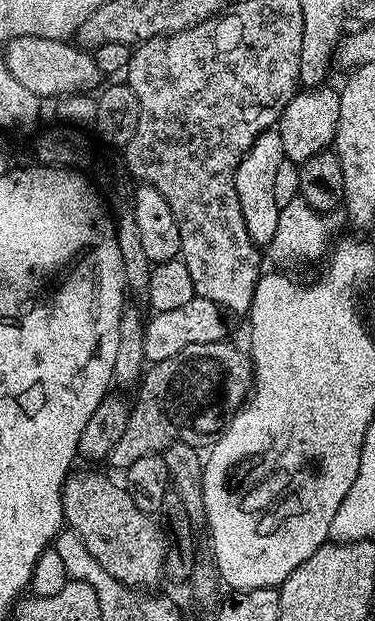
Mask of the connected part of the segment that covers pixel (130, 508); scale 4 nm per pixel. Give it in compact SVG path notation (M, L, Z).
M71 472L62 484L62 516L65 524L78 533L84 546L100 567L120 583L133 590L150 591L153 585L163 580L162 568L166 562L168 537L163 526L149 513L142 513L136 503L132 503L129 492L121 484L102 473Z

